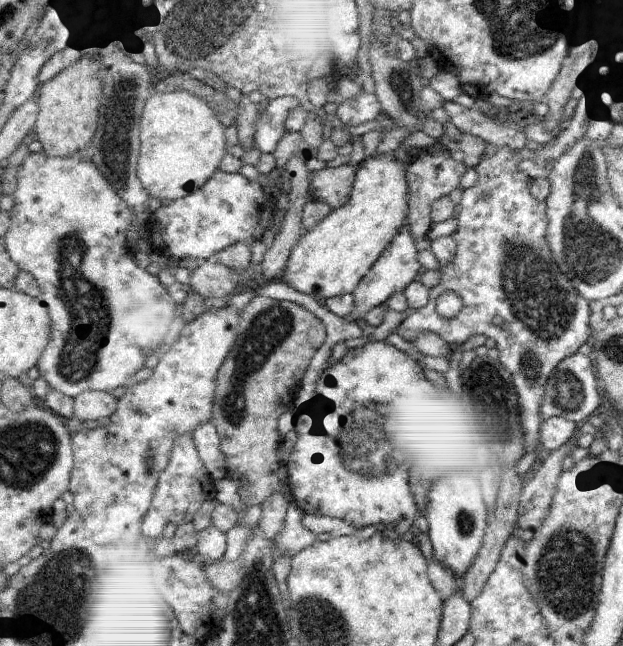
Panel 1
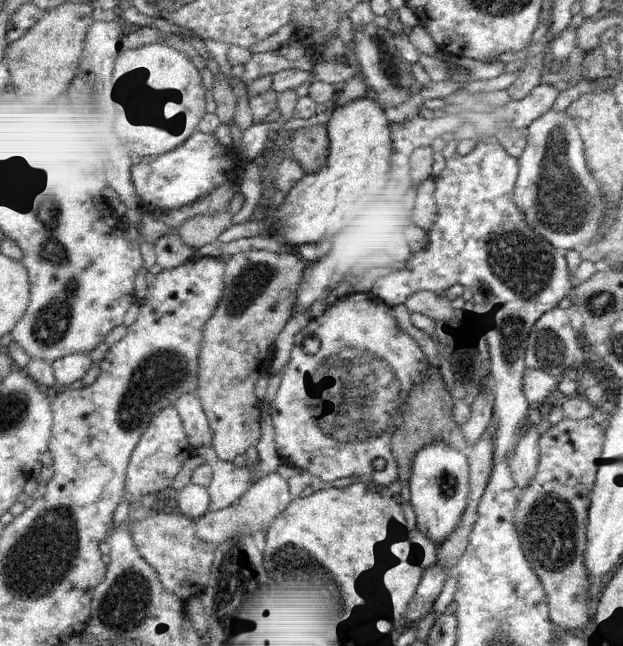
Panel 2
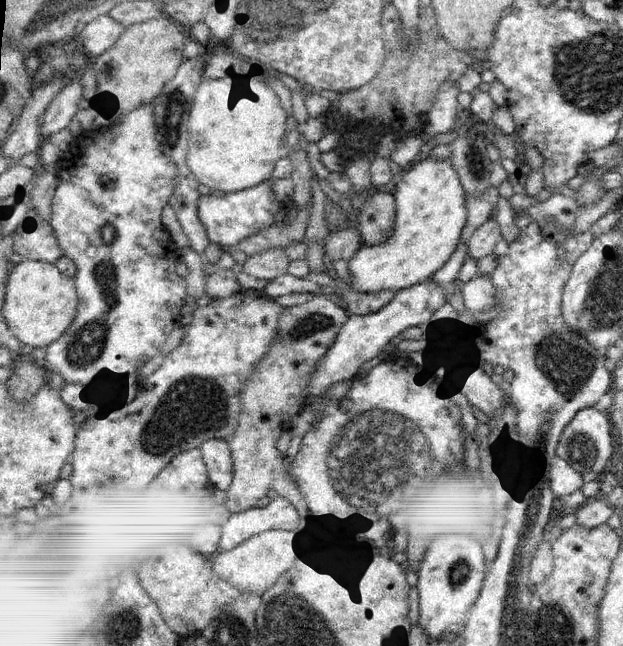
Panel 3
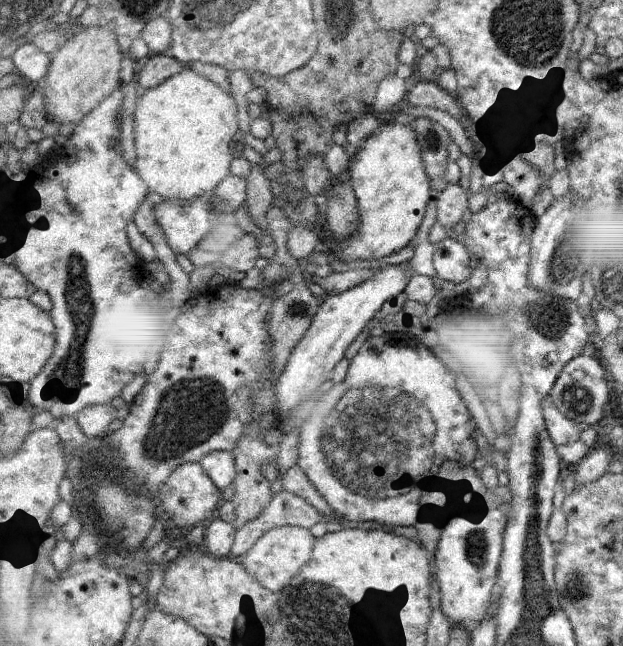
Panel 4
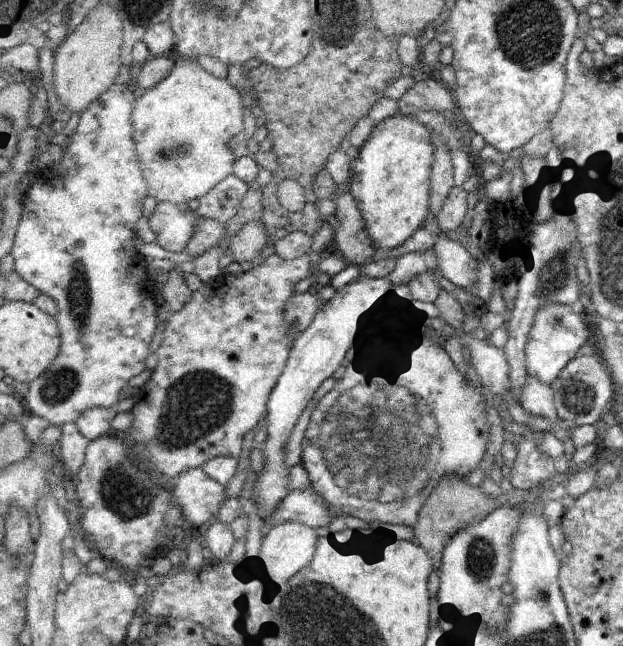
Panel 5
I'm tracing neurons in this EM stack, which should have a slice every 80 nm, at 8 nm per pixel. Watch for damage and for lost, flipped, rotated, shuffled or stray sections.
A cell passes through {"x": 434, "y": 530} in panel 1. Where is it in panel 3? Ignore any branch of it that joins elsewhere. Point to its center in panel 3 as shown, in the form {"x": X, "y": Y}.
{"x": 451, "y": 578}

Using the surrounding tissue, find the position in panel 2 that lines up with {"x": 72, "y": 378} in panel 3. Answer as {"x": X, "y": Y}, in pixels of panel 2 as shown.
{"x": 39, "y": 364}

